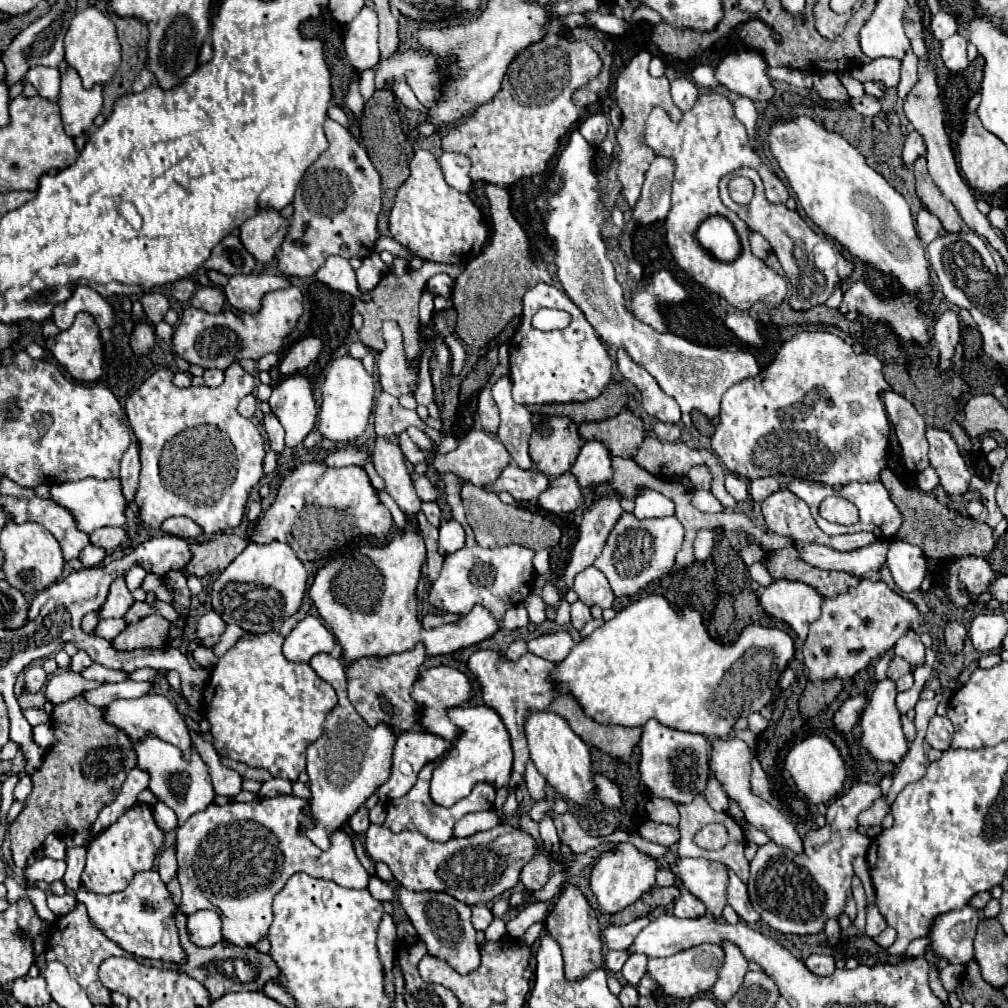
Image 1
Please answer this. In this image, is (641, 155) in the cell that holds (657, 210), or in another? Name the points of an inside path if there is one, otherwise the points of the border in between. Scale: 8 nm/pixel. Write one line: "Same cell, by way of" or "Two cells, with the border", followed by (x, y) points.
Two cells, with the border (630, 210), (635, 209), (635, 206), (638, 204), (647, 170), (656, 155)

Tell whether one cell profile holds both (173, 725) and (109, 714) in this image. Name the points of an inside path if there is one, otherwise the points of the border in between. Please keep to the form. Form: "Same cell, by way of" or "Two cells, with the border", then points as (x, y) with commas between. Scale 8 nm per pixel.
Same cell, by way of (141, 715)

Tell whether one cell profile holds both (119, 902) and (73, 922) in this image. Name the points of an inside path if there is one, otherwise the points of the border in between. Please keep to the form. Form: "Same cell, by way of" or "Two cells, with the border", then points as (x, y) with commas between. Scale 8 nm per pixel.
Two cells, with the border (78, 903), (83, 903), (87, 909), (92, 927), (100, 930), (112, 943), (120, 946), (131, 956)

